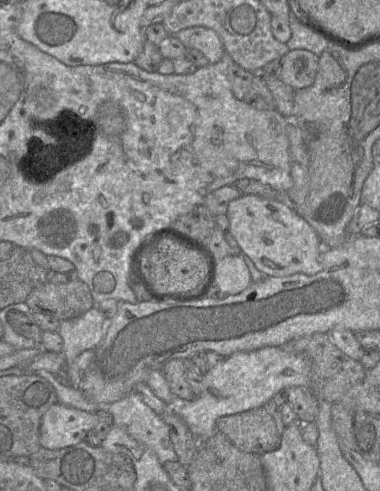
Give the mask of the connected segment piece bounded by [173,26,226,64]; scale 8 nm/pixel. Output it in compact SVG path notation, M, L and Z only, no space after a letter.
M189 27L173 36L177 37L186 48L200 51L212 64L220 61L226 53L218 34L206 27Z

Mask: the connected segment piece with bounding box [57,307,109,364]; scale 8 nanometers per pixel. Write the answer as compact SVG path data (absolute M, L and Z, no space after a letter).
M97 307L84 314L62 321L58 333L63 340L62 353L66 364L73 362L82 352L94 350L106 334L107 320Z

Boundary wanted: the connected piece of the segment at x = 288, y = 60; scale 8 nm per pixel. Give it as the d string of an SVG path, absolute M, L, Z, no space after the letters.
M290 50L281 59L280 80L294 90L311 86L318 69L319 56L304 50Z

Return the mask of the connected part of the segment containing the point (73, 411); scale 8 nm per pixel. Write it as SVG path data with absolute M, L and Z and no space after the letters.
M57 402L41 419L40 445L45 449L74 446L84 441L97 423L97 412L83 411Z

